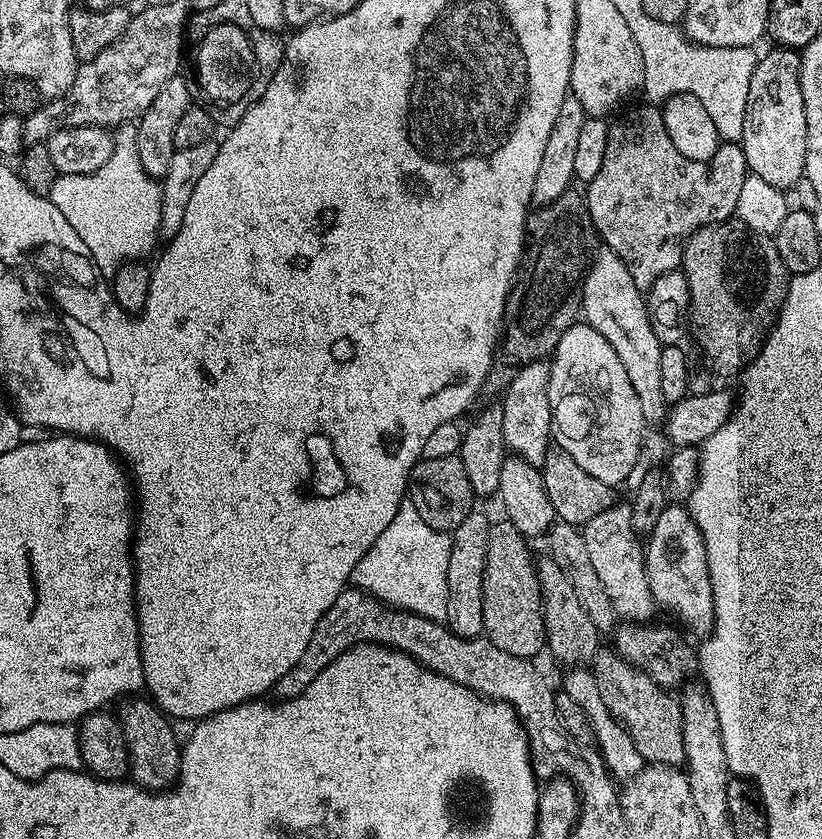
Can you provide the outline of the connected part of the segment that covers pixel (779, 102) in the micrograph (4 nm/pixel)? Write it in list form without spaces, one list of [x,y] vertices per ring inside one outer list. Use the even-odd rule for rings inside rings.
[[[772,46],[765,56],[757,59],[754,74],[750,74],[750,94],[746,98],[746,118],[742,122],[742,138],[739,141],[749,173],[781,190],[794,186],[794,182],[804,176],[806,166],[806,106],[802,106],[800,58],[801,53],[795,48]]]

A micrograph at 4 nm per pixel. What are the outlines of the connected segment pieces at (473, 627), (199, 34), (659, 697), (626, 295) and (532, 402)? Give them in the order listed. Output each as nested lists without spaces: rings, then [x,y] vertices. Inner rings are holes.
[[[474,510],[466,518],[462,518],[462,526],[458,526],[450,533],[452,545],[450,546],[450,570],[446,570],[446,586],[448,587],[448,601],[446,602],[447,627],[451,628],[455,636],[463,640],[477,639],[484,631],[482,622],[482,578],[486,566],[486,542],[488,541],[489,517],[486,518],[480,510]]]
[[[213,8],[197,11],[195,15],[191,17],[190,27],[187,29],[186,36],[190,41],[190,56],[192,52],[192,72],[196,75],[197,84],[195,84],[195,87],[198,89],[198,92],[198,87],[200,87],[201,94],[208,99],[208,101],[206,101],[208,111],[212,113],[217,125],[231,126],[237,124],[241,116],[246,114],[246,110],[251,108],[252,105],[257,104],[262,98],[262,94],[266,94],[266,86],[270,86],[270,82],[274,78],[274,74],[280,64],[264,64],[264,60],[260,60],[260,52],[256,52],[256,40],[252,40],[252,28],[248,28],[248,24],[240,24],[240,20],[216,20],[216,12]]]
[[[601,646],[596,651],[590,670],[598,682],[602,702],[606,702],[606,710],[610,710],[610,714],[614,714],[614,718],[630,734],[644,761],[652,766],[683,765],[684,739],[679,699],[671,691],[660,688],[641,668],[623,660],[608,646]]]
[[[607,250],[595,253],[584,276],[584,292],[580,296],[583,319],[610,346],[614,346],[614,354],[626,369],[626,376],[638,394],[638,403],[642,406],[642,418],[645,425],[663,425],[668,417],[670,407],[668,400],[662,398],[661,365],[659,361],[661,342],[658,334],[654,334],[654,326],[650,326],[648,302],[645,293],[634,286],[634,278],[630,278],[630,270],[626,270],[626,262],[618,258],[618,254]]]
[[[535,360],[515,369],[516,377],[508,384],[508,393],[502,399],[502,434],[505,449],[526,462],[543,465],[552,439],[552,407],[548,397],[551,363]]]

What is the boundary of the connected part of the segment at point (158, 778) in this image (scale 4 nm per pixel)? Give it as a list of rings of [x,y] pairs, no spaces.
[[[128,698],[119,705],[118,719],[128,747],[130,776],[149,792],[163,792],[175,785],[180,775],[181,741],[176,741],[173,721],[165,716],[151,699]]]

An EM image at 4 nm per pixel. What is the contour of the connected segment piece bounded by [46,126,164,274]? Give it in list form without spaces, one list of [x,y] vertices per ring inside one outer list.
[[[120,126],[114,132],[114,150],[110,158],[106,158],[103,166],[98,166],[90,174],[78,174],[77,176],[57,175],[54,186],[46,194],[48,199],[62,210],[66,222],[74,226],[74,234],[82,238],[83,251],[92,258],[93,264],[101,273],[112,274],[122,264],[140,262],[153,255],[152,247],[156,240],[161,239],[160,223],[162,222],[162,194],[163,187],[153,177],[146,174],[142,162],[138,158],[138,142],[136,130],[132,126]]]

